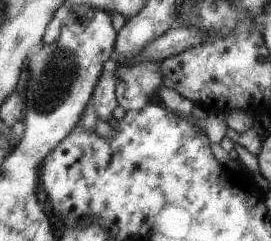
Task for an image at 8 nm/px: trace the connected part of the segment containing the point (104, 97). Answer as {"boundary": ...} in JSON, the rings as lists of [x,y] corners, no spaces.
{"boundary":[[[108,62],[95,86],[95,92],[92,93],[91,103],[94,105],[98,118],[107,123],[113,118],[112,112],[119,104],[115,95],[117,78],[113,64]]]}

